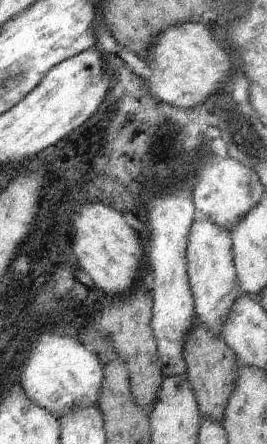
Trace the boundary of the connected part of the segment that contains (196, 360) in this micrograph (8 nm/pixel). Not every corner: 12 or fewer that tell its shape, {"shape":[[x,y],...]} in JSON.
{"shape":[[198,322],[185,344],[186,376],[202,419],[223,422],[240,358]]}

